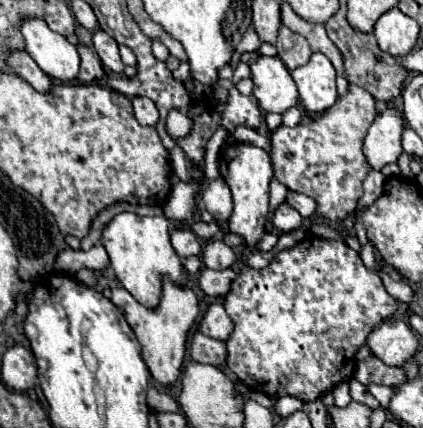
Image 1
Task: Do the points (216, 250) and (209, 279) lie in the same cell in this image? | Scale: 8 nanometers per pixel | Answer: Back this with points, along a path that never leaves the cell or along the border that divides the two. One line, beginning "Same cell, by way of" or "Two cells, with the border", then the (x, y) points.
Two cells, with the border (204, 268), (209, 268), (210, 270), (217, 271), (226, 270), (226, 268), (234, 268)

